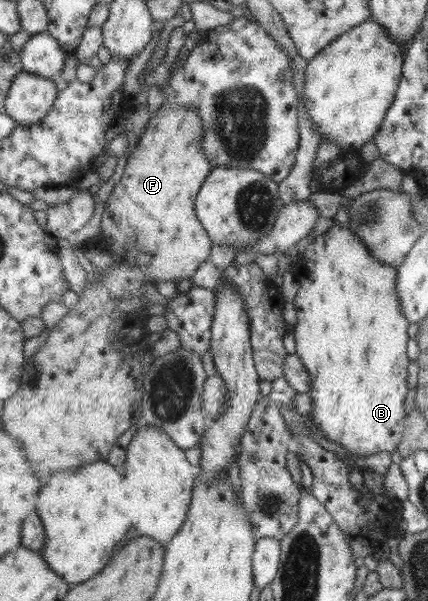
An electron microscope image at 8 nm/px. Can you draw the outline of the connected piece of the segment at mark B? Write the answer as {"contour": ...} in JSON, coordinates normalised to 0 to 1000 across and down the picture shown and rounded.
{"contour":[[[778,374],[764,384],[745,389],[727,401],[713,413],[713,418],[689,429],[692,438],[685,444],[685,459],[701,478],[687,498],[689,519],[694,522],[694,536],[685,544],[689,557],[689,571],[694,574],[692,592],[703,597],[703,604],[713,607],[722,627],[727,627],[727,651],[722,659],[731,666],[731,702],[743,712],[745,720],[752,722],[762,732],[797,739],[815,752],[829,759],[862,759],[876,752],[911,752],[918,754],[930,744],[932,734],[939,732],[939,715],[946,704],[949,682],[944,679],[946,659],[956,651],[951,626],[953,609],[958,599],[951,592],[951,571],[956,561],[951,559],[951,546],[958,536],[946,529],[937,519],[930,493],[925,488],[925,463],[928,448],[923,443],[904,443],[897,436],[881,433],[864,416],[848,406],[846,396],[839,396],[822,379],[792,378]]]}

